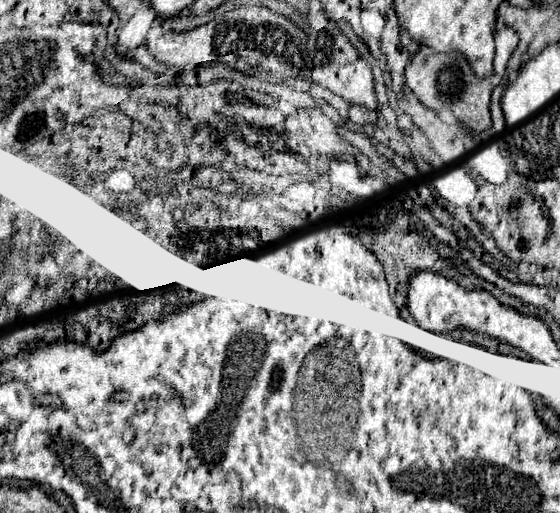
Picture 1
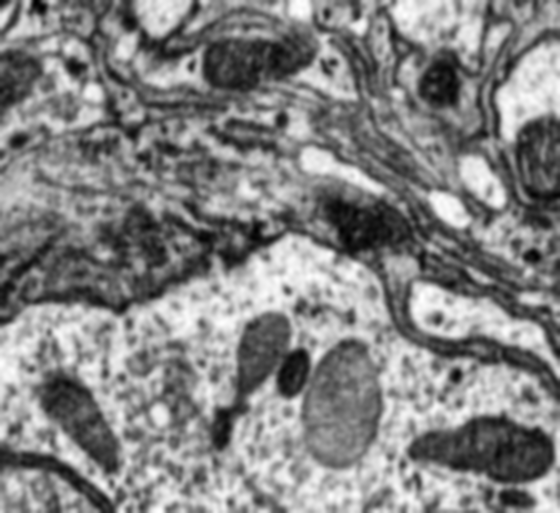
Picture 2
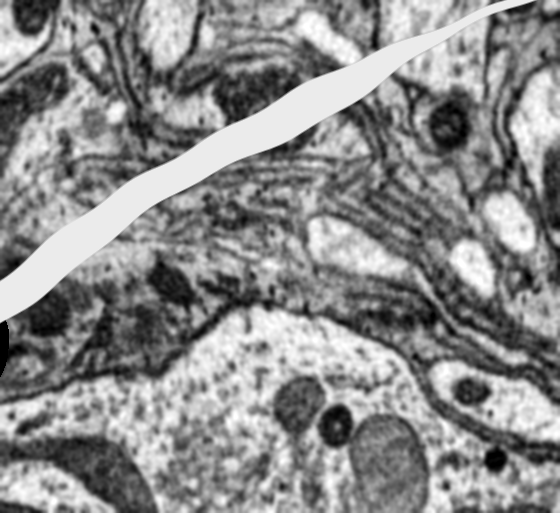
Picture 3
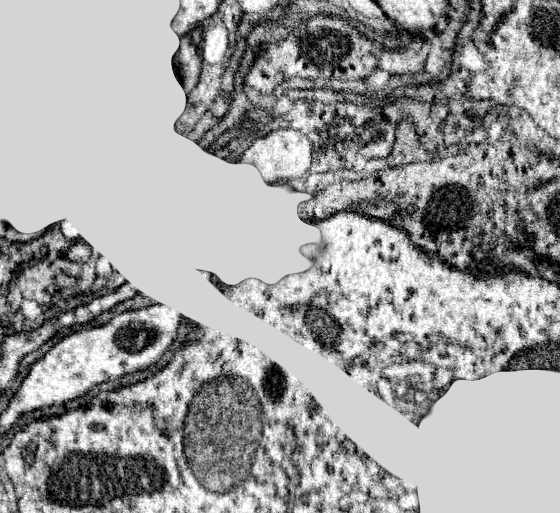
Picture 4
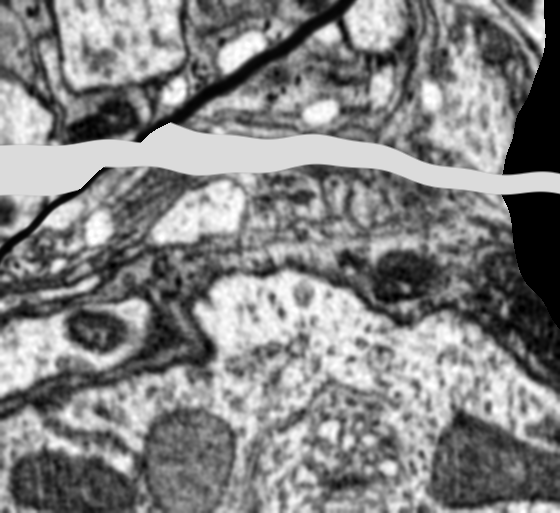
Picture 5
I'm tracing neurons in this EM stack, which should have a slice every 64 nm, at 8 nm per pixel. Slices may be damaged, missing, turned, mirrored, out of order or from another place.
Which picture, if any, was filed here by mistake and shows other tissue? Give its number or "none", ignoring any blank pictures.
none

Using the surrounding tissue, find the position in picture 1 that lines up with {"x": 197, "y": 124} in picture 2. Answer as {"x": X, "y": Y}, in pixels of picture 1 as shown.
{"x": 246, "y": 95}

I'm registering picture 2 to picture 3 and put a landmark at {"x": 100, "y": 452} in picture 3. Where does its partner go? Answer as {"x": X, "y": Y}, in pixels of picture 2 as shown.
{"x": 53, "y": 366}

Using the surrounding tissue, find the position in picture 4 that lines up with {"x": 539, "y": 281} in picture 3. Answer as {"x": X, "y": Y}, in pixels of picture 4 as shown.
{"x": 56, "y": 260}

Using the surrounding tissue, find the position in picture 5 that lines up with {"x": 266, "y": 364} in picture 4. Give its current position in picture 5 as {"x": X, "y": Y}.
{"x": 234, "y": 400}

